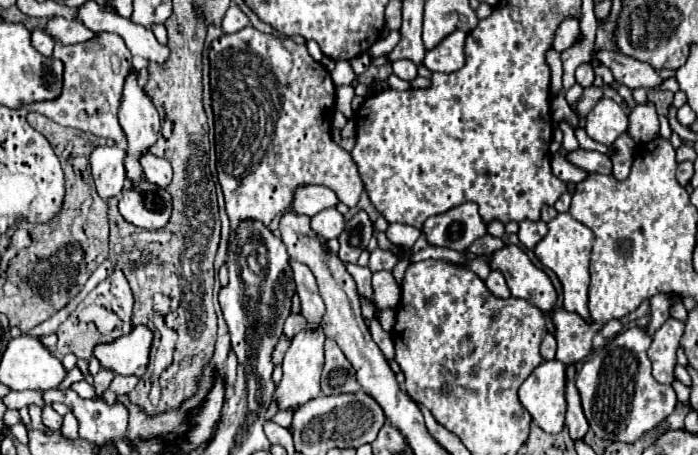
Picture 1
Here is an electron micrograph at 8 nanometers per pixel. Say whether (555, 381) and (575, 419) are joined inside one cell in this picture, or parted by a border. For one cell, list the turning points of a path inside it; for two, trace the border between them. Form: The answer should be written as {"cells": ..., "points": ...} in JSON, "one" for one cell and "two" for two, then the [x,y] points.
{"cells":"two","points":[[565,426],[565,415],[567,410],[567,404],[565,399],[566,364]]}

